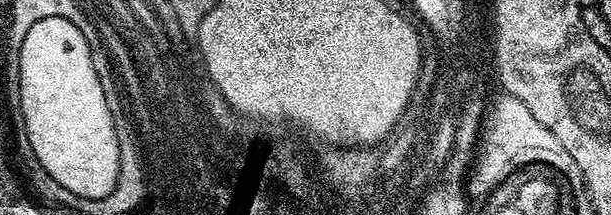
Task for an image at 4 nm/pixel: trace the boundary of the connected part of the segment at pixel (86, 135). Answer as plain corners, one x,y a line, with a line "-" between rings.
59,18
46,20
40,27
35,27
35,32
28,36
28,45
25,53
21,53
21,97
27,103
27,124
22,126
26,131
29,141
33,145
33,153
37,161
41,161
43,170
52,184
60,183
67,190
66,194
80,199
104,199
112,189
111,179
116,179
115,172
115,148
113,146
113,136
111,136
111,114
109,105
101,102
99,95
99,83
93,82
91,67
83,67
83,43
73,43
73,29
67,27
66,21

